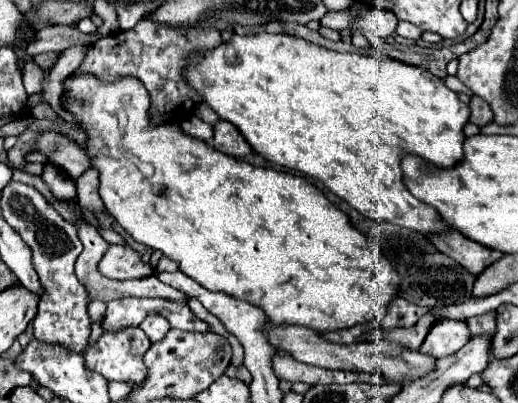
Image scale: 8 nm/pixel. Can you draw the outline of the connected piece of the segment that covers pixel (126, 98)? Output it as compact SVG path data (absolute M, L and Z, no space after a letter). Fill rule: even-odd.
M92 74L84 76L70 76L64 80L64 86L68 90L68 112L74 114L76 120L82 122L82 128L88 134L88 146L86 152L92 156L92 166L100 170L100 198L108 210L110 216L116 218L116 222L140 244L146 244L154 250L160 250L166 258L174 260L180 266L180 272L196 280L200 286L206 290L214 292L224 292L230 294L232 298L246 300L248 304L254 304L264 310L264 314L274 322L274 324L300 324L306 328L312 328L316 332L332 332L332 330L344 330L352 328L356 324L366 324L372 320L382 320L388 312L388 304L398 296L400 290L400 276L392 268L392 264L381 254L372 254L368 250L368 240L364 234L360 234L348 220L348 216L336 208L314 184L300 176L292 176L286 172L276 172L272 168L256 168L248 162L240 162L236 158L230 158L214 148L210 148L206 142L192 138L184 134L178 126L168 126L160 124L156 128L150 126L148 118L148 106L150 106L150 96L146 88L136 80L136 78L122 78L118 82L100 82Z

